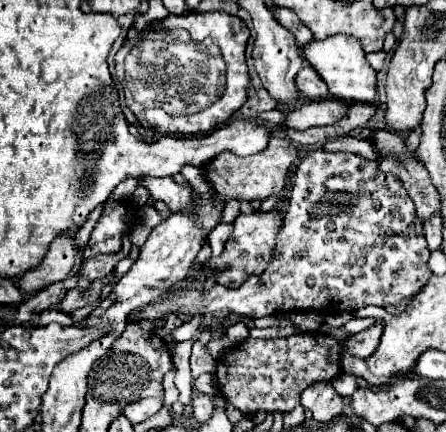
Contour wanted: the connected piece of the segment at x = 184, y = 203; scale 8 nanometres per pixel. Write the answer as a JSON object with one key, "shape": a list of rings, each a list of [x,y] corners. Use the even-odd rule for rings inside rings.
{"shape":[[[162,177],[162,179],[142,179],[138,185],[146,187],[146,191],[150,193],[150,197],[164,201],[172,213],[186,209],[192,211],[190,205],[190,189],[186,187],[186,191],[182,191],[182,187],[178,183],[174,183],[172,177]]]}

